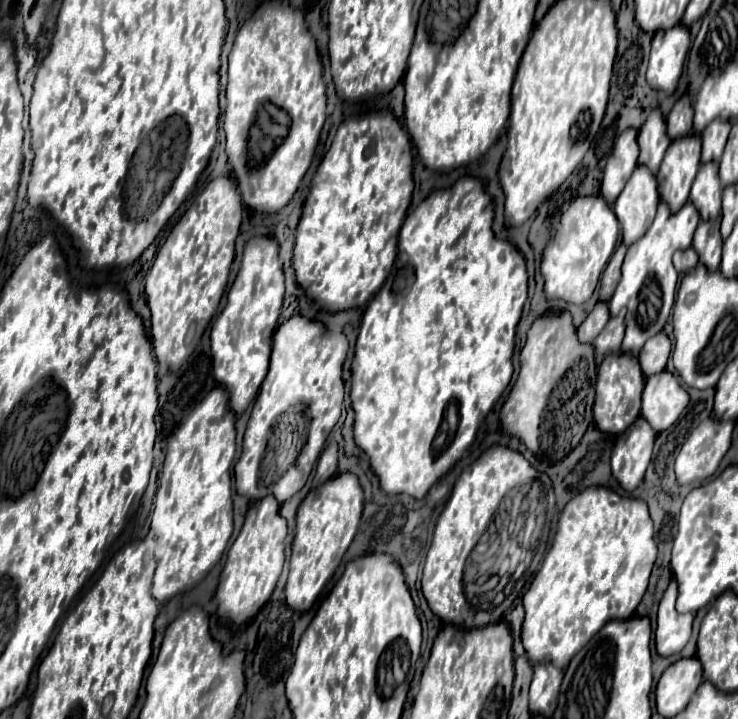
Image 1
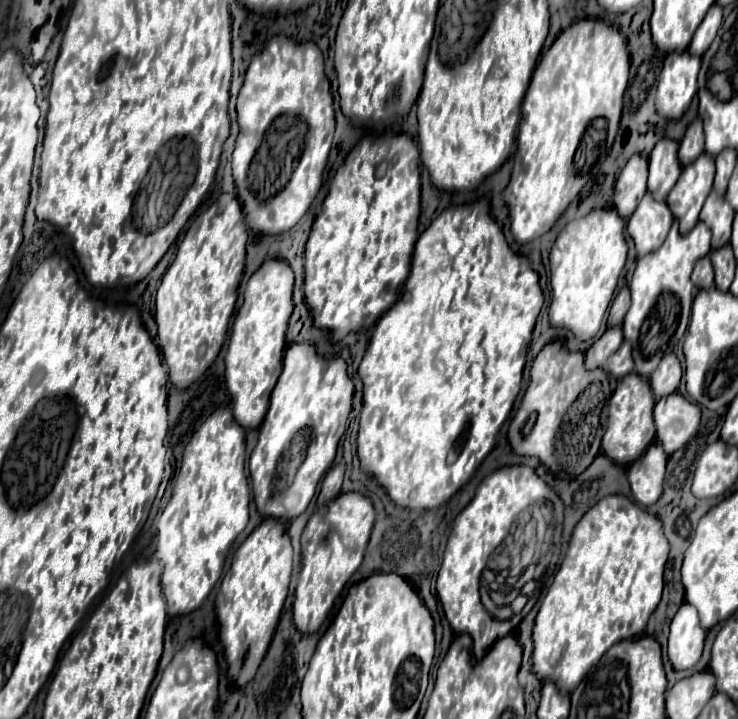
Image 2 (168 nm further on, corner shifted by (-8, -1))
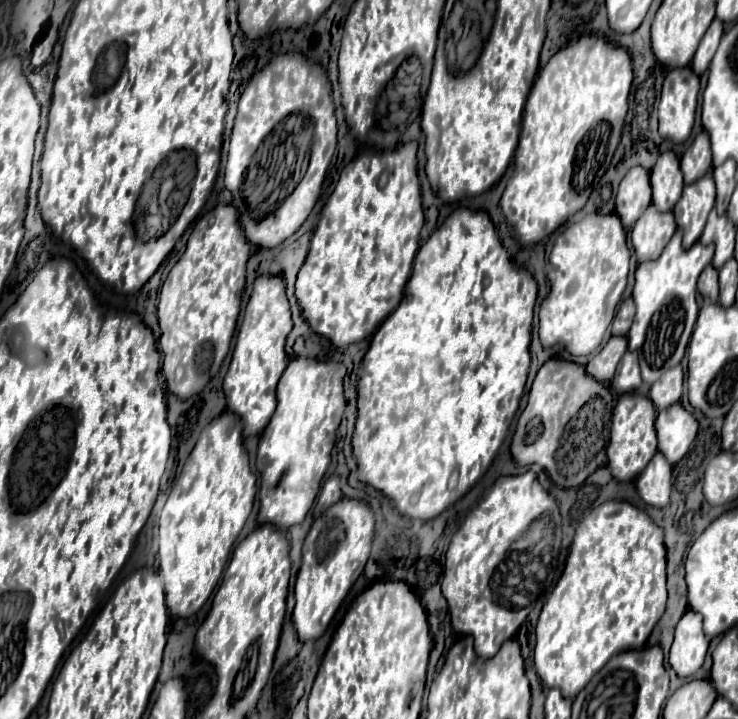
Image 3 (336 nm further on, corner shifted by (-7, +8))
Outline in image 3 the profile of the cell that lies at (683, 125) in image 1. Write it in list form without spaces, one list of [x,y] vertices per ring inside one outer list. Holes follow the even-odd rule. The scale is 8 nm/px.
[[[700,132],[696,136],[692,146],[682,156],[680,168],[684,172],[686,184],[698,182],[702,176],[706,176],[712,170],[712,150],[710,150],[710,140],[706,132]]]

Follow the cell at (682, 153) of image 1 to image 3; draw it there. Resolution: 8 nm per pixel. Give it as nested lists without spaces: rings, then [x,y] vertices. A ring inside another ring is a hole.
[[[710,174],[684,188],[682,198],[674,206],[676,224],[684,232],[684,248],[692,248],[702,236],[708,214],[714,208],[714,200],[716,186]]]

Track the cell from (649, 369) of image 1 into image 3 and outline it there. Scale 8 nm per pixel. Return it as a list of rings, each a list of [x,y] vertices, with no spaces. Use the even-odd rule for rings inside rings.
[[[680,366],[668,370],[658,382],[652,384],[648,398],[654,402],[658,412],[680,402],[680,398],[682,398],[682,384],[684,384],[684,374],[682,374]]]

